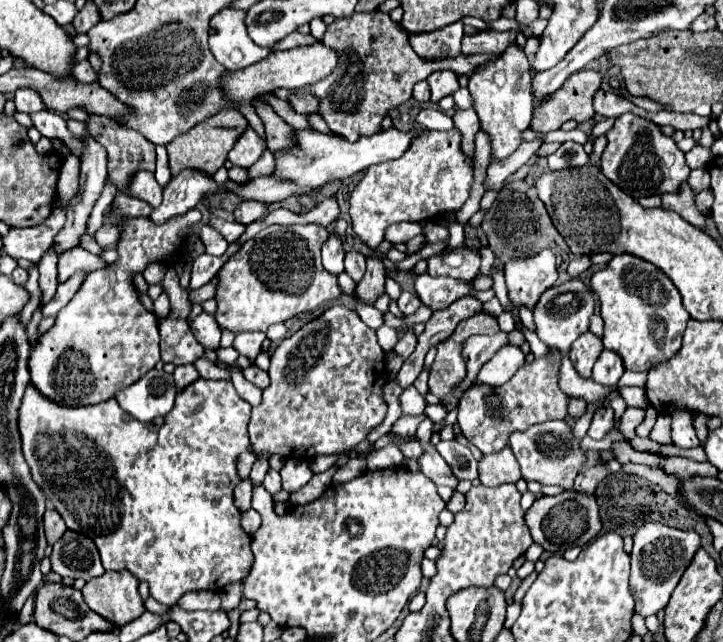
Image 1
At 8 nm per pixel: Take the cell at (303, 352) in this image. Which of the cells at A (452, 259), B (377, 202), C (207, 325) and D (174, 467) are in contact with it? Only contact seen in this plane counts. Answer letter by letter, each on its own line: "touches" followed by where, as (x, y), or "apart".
A: apart
B: apart
C: apart
D: touches (247, 426)

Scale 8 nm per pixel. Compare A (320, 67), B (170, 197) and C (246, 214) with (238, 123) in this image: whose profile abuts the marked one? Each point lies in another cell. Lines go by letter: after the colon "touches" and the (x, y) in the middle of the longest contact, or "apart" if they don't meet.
A: touches (240, 111)
B: touches (192, 168)
C: apart

